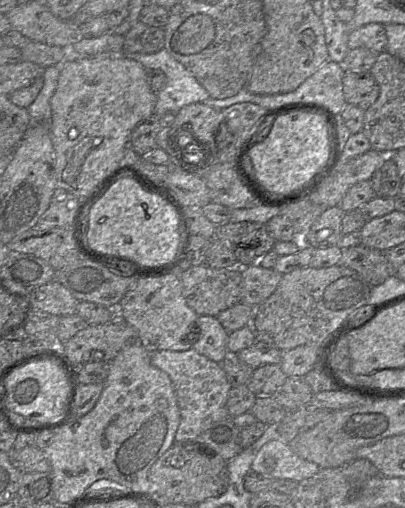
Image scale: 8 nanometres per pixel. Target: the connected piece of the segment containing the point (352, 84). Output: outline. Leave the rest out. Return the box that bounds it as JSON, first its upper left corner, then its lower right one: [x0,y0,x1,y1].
[342,71,379,110]

